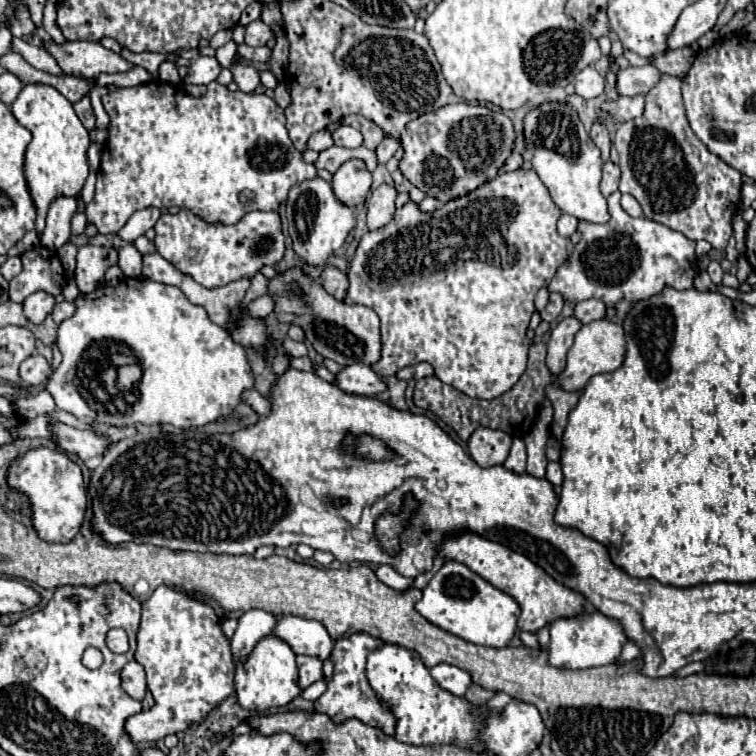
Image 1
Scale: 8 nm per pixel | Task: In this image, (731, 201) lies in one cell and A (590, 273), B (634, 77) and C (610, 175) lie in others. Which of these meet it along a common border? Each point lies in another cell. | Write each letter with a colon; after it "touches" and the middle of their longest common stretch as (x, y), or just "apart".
A: touches (669, 228)
B: touches (655, 84)
C: touches (620, 176)

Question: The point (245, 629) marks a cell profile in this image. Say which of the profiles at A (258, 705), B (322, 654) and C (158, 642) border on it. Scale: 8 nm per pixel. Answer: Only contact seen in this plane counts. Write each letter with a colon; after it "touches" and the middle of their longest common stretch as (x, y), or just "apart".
A: touches (253, 648)
B: touches (274, 625)
C: touches (230, 653)

